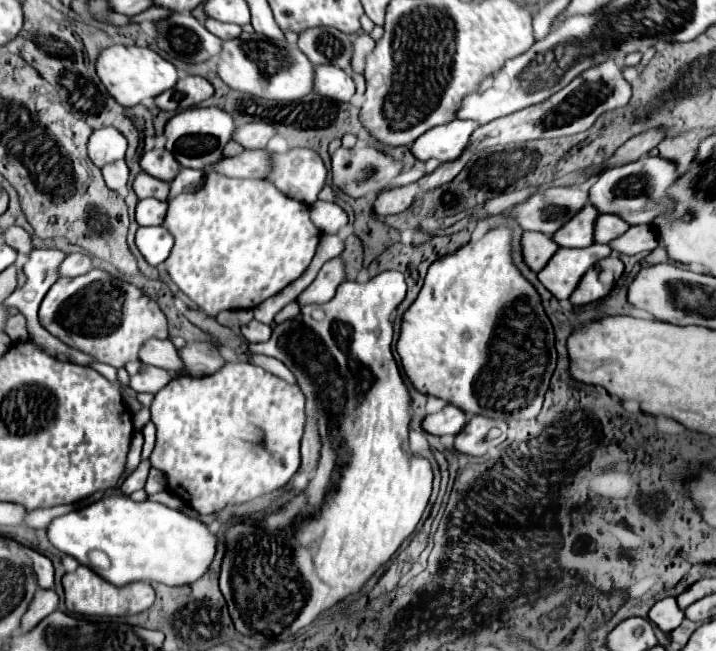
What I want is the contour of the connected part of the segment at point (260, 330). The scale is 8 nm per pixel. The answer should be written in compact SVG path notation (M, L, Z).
M251 320L249 324L245 324L245 326L241 328L241 334L243 334L249 342L265 342L265 340L269 340L269 336L271 336L271 328L269 328L267 324L263 324L263 322Z

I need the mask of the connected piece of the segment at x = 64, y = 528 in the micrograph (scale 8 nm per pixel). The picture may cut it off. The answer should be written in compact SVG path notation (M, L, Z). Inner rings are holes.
M117 494L93 502L51 520L47 526L49 542L63 554L77 558L115 586L135 580L161 582L167 586L191 584L203 576L215 556L217 538L197 518L171 510L165 504L145 500L133 502Z

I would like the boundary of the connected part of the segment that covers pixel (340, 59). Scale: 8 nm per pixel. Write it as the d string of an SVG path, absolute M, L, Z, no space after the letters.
M307 28L299 34L297 46L313 64L333 64L349 70L353 42L335 28Z

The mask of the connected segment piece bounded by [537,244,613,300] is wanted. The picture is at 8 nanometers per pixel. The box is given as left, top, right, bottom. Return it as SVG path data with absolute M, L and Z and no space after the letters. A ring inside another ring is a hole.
M593 244L589 248L559 248L537 276L557 300L567 300L583 274L595 266L595 262L611 256L611 252L613 250L609 244Z

